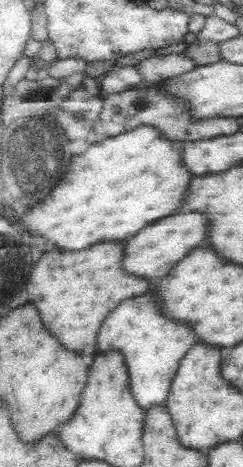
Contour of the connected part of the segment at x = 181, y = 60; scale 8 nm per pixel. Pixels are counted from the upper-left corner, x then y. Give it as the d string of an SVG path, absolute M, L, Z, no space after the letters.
M170 52L170 54L150 57L138 65L140 65L142 73L146 75L149 85L153 85L165 78L190 72L199 64L190 54Z

